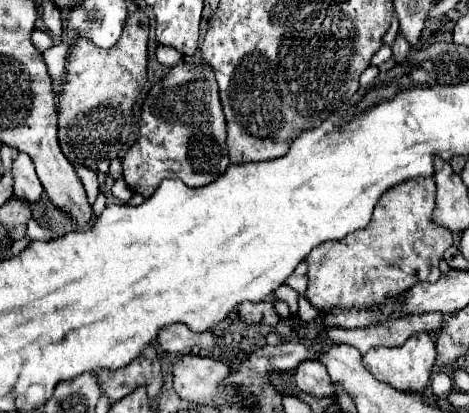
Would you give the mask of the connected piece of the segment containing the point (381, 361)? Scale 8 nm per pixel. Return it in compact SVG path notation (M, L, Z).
M420 333L420 335L412 335L412 339L408 339L402 347L394 347L394 349L374 347L374 349L370 349L362 357L362 363L376 379L380 379L400 391L422 393L430 381L430 375L434 369L434 359L436 359L434 341L430 339L428 333Z

